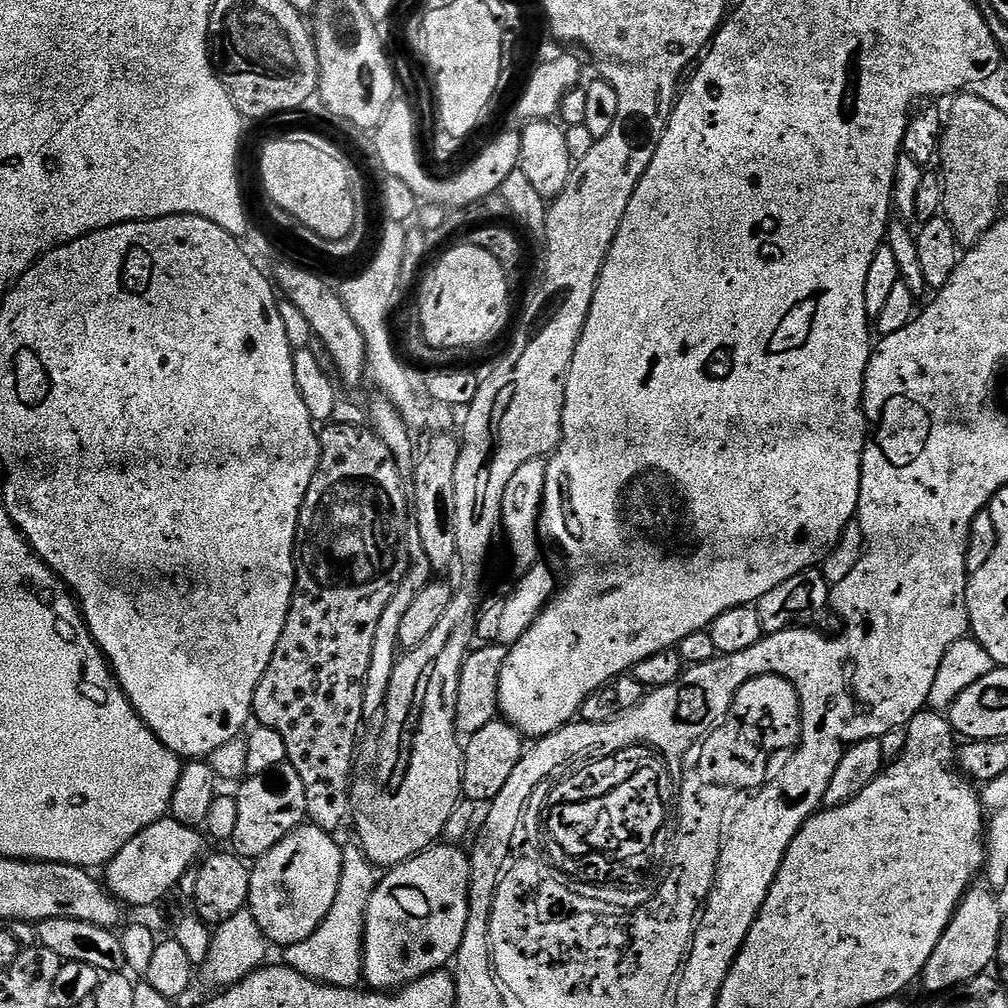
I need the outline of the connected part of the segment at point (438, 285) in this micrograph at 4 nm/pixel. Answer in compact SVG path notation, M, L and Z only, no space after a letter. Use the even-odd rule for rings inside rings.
M471 242L450 249L444 261L433 266L420 288L418 328L424 343L451 350L476 348L498 339L508 324L508 280L509 273L486 250Z

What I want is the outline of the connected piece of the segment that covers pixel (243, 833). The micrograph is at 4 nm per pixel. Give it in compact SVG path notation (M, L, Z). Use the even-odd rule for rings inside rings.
M287 762L280 764L261 776L248 776L240 792L235 793L238 802L238 827L230 841L230 848L235 855L248 862L255 862L265 856L286 834L305 823L306 790L302 786L302 778L298 778L298 770Z

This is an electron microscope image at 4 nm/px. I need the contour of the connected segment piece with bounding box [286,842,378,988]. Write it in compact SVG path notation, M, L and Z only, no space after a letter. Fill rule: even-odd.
M359 843L343 845L342 878L338 878L338 894L330 914L306 938L306 942L291 944L286 949L287 967L321 984L333 984L335 988L354 988L361 983L364 974L364 927L366 910L378 883L378 868L373 864Z

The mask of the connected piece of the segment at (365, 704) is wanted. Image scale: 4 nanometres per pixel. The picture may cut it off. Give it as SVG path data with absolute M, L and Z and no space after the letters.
M412 518L408 521L406 535L402 540L403 547L408 548L408 569L402 572L396 584L396 593L392 596L392 601L382 612L382 619L378 622L378 630L374 634L374 650L370 654L370 670L366 670L366 682L364 683L364 693L362 694L362 710L365 721L379 717L384 711L386 694L390 690L390 678L394 678L394 666L398 659L398 649L400 639L398 629L402 626L405 615L410 611L410 605L414 603L414 598L426 590L426 586L433 583L434 569L430 558L426 558L426 550L422 546L422 538L418 534L418 522Z

